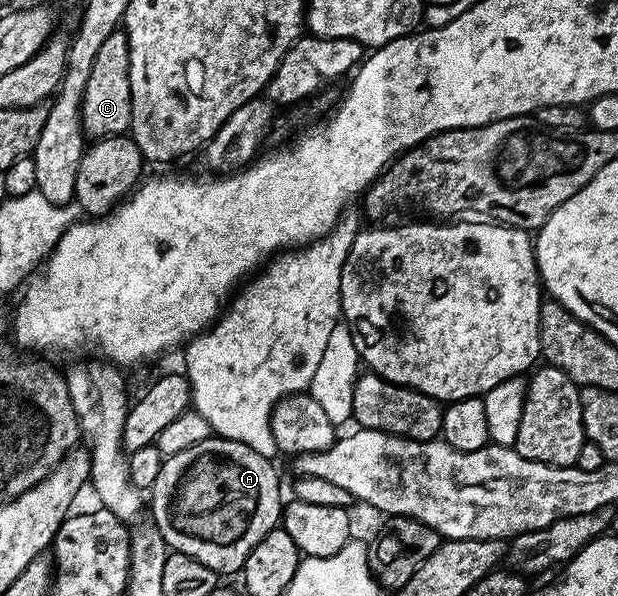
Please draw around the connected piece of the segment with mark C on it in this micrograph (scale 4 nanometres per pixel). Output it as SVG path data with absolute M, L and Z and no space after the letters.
M123 31L107 35L95 54L91 76L87 79L85 94L81 97L81 126L89 139L119 137L130 132L131 79L129 78L129 36Z

